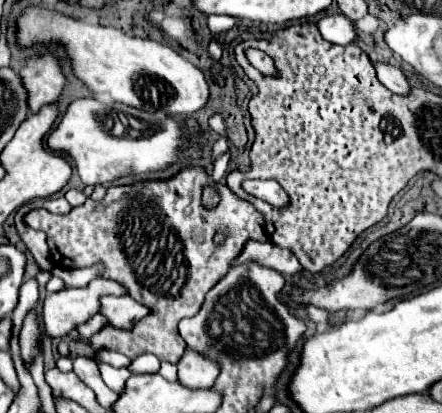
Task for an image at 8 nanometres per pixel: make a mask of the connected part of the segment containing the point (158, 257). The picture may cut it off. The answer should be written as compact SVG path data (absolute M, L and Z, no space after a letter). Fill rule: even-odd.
M183 166L175 176L167 180L143 180L133 182L125 186L109 186L107 194L101 202L95 202L87 198L87 202L79 208L73 208L67 216L51 214L49 210L31 210L23 218L25 226L33 230L41 230L47 236L47 246L51 252L53 262L59 266L71 266L71 268L91 268L95 264L103 264L101 278L109 278L119 282L129 296L145 304L151 312L133 326L133 330L119 330L113 326L106 326L89 338L89 346L99 350L115 350L125 354L129 360L135 360L141 354L155 354L159 360L175 364L183 352L185 342L179 336L177 324L185 316L197 314L201 308L201 302L205 294L223 278L233 264L233 258L237 258L237 250L245 244L245 238L253 238L259 242L267 242L268 236L263 228L263 218L255 210L255 206L249 200L239 198L225 182L213 182L211 176L203 166ZM203 186L211 186L219 192L221 202L219 206L207 210L201 204L201 190ZM215 234L221 234L225 240L221 244L215 244Z

